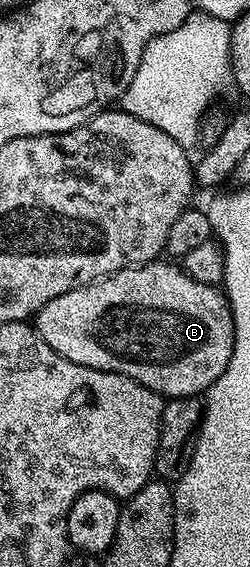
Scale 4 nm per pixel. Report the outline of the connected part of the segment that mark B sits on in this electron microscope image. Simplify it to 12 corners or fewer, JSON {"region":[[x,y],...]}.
{"region":[[174,261],[49,300],[65,360],[164,399],[206,395],[233,356],[219,286]]}

